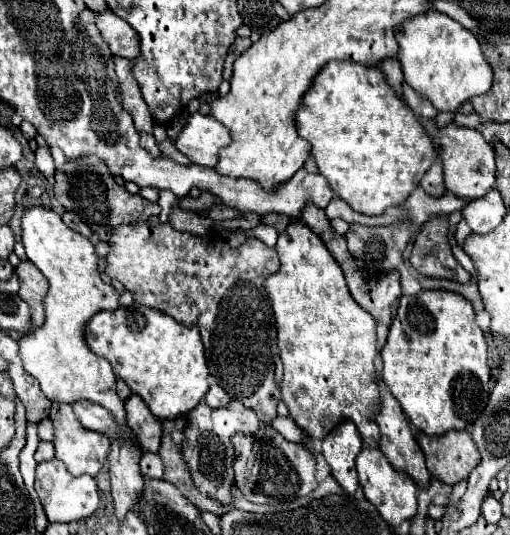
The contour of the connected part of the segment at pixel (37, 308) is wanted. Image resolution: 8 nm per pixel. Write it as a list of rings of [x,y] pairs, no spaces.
[[[21,262],[17,266],[19,274],[19,292],[17,296],[29,304],[31,308],[31,328],[41,328],[43,326],[43,294],[47,294],[47,280],[31,262]]]

